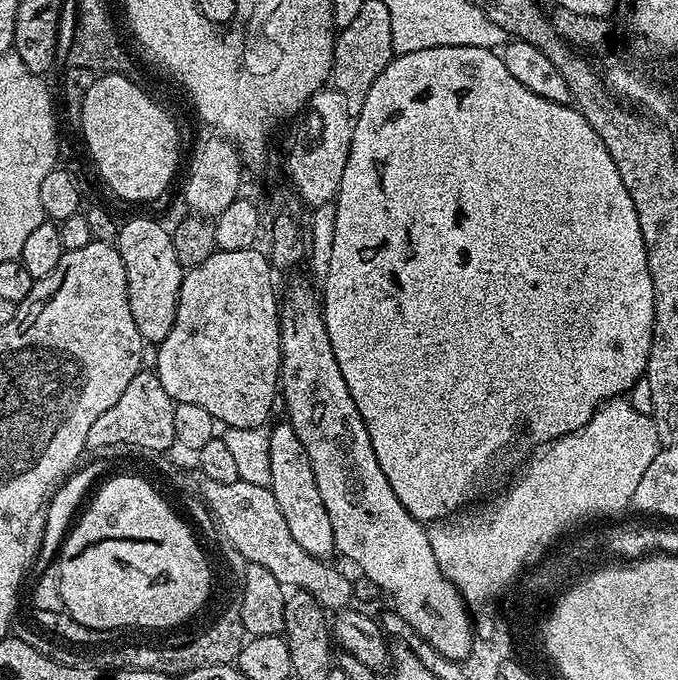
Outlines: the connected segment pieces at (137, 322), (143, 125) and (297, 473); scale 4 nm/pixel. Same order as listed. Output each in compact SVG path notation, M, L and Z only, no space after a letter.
M136 216L120 224L115 246L118 254L122 254L122 262L126 262L126 282L134 326L138 326L138 334L142 334L144 342L160 345L174 326L178 294L185 274L185 269L178 262L178 254L174 254L172 233L148 216Z
M110 73L97 75L88 89L83 89L81 118L78 127L84 131L84 144L100 171L100 176L124 200L156 200L176 176L180 164L180 132L168 112L156 100L151 100L131 76Z
M287 422L273 423L270 428L270 487L282 518L286 518L286 527L306 554L327 561L328 555L336 552L338 533L330 526L330 514L326 514L326 502L318 494L318 482L314 482L314 466L306 454L306 446L298 442L294 426Z

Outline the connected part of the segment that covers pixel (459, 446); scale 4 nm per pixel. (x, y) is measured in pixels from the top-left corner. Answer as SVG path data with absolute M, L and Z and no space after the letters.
M438 46L436 49L393 55L386 70L382 70L374 86L370 86L370 94L366 94L366 102L354 118L350 154L346 158L346 170L342 170L342 186L338 190L334 203L336 206L334 247L330 250L330 266L322 278L322 284L324 284L322 307L326 334L330 334L330 346L334 346L334 358L338 358L338 370L342 370L342 378L346 378L346 386L354 398L354 406L358 406L358 414L362 414L362 422L366 422L366 434L370 434L370 446L374 446L374 458L378 458L378 466L382 466L382 474L386 474L386 482L390 482L394 494L398 494L398 502L406 506L406 510L415 520L440 522L459 513L460 503L467 498L476 475L487 466L488 460L494 459L519 434L520 428L528 424L528 432L536 442L562 438L586 426L605 402L623 397L647 373L652 331L656 321L654 282L650 278L650 266L646 258L646 246L642 242L642 230L638 226L638 214L622 182L622 174L618 174L618 166L614 166L614 158L610 158L610 150L602 146L602 138L598 138L594 126L586 122L579 108L550 102L550 98L538 98L538 94L526 90L526 86L522 86L522 82L517 82L511 76L510 70L506 70L506 62L502 62L502 58L495 51L479 49L478 46Z

